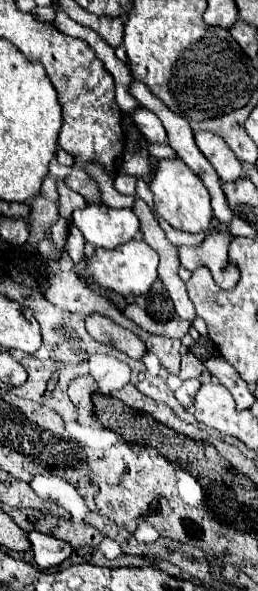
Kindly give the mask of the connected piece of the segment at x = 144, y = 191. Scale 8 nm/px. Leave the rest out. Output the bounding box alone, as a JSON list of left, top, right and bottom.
[137,178,153,210]

